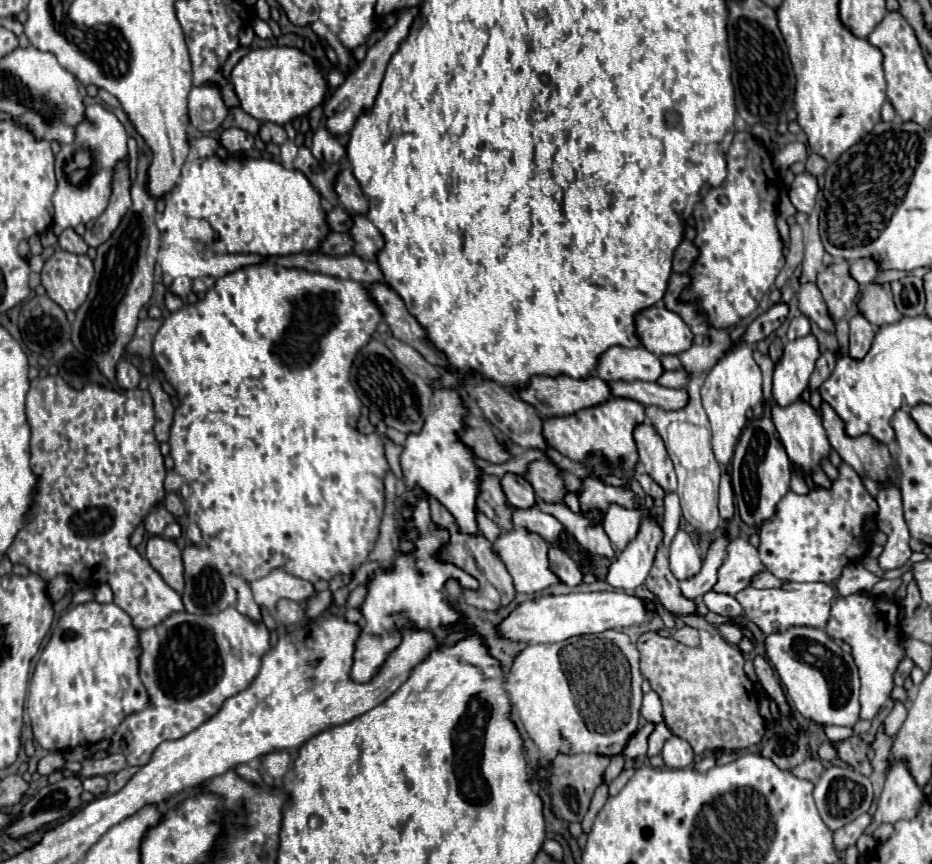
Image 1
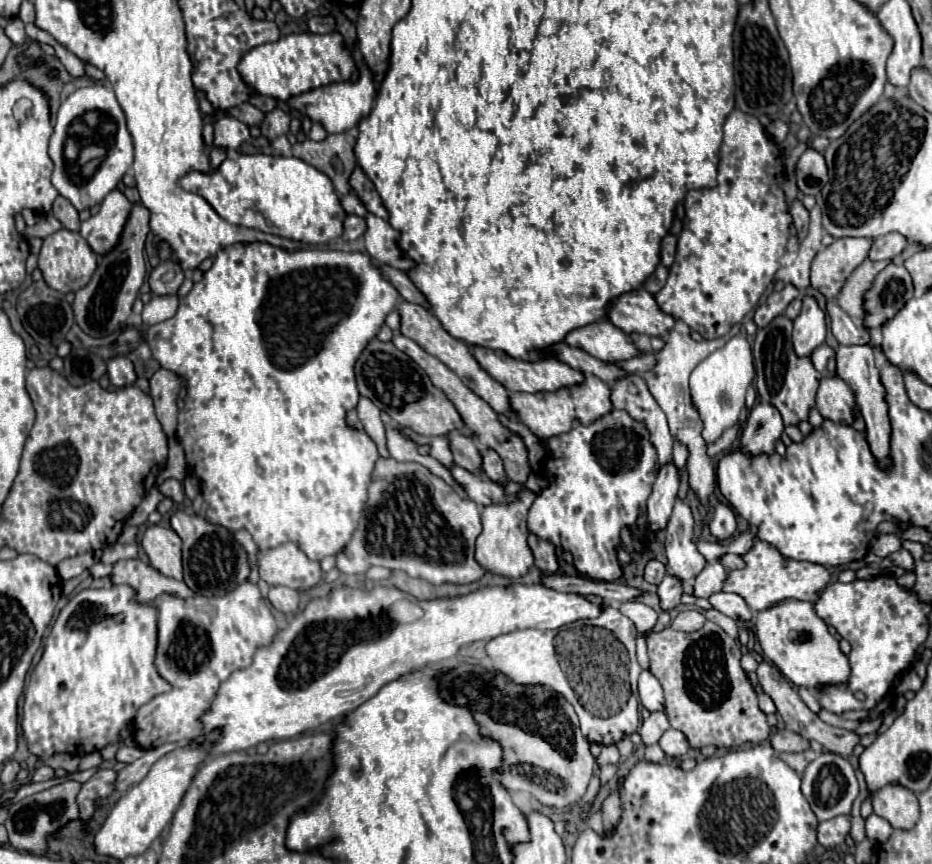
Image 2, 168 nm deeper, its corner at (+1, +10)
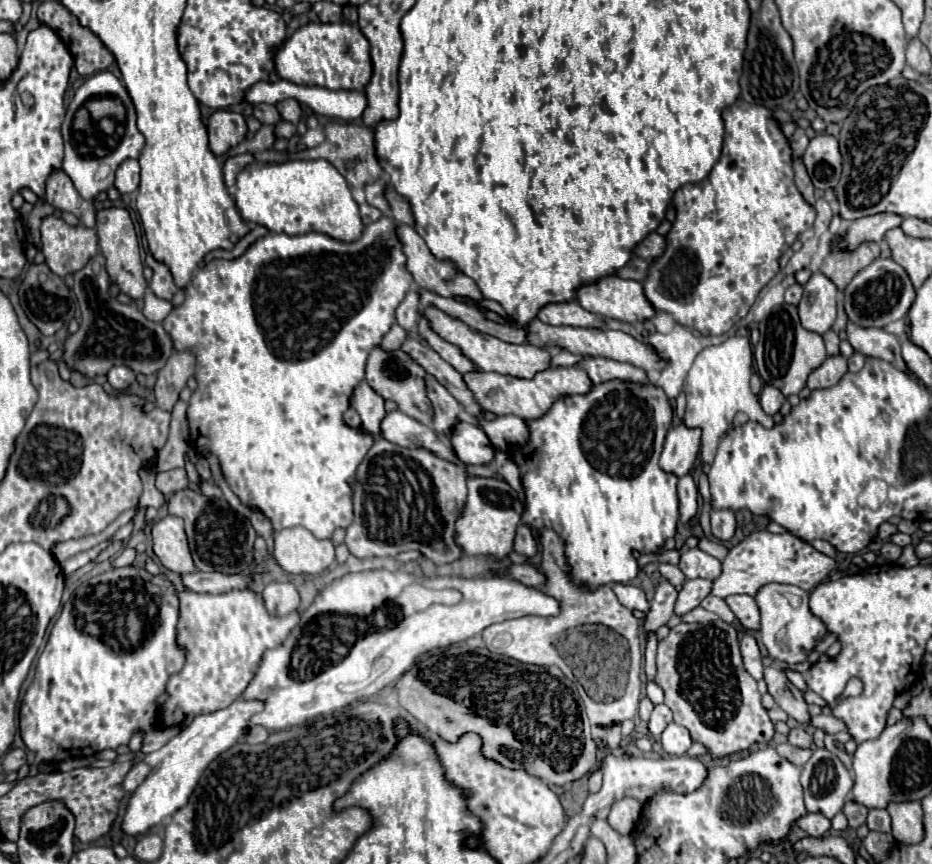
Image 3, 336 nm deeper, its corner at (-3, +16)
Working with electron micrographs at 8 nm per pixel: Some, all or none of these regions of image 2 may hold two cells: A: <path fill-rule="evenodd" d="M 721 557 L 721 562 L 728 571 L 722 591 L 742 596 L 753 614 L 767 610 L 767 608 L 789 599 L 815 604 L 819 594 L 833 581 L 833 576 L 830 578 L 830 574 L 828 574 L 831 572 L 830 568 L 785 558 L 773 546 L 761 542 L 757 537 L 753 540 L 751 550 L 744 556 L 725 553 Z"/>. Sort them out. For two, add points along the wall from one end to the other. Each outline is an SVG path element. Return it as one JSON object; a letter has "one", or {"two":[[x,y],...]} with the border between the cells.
{"A":{"two":[[741,557],[745,565],[739,569],[728,571]]}}

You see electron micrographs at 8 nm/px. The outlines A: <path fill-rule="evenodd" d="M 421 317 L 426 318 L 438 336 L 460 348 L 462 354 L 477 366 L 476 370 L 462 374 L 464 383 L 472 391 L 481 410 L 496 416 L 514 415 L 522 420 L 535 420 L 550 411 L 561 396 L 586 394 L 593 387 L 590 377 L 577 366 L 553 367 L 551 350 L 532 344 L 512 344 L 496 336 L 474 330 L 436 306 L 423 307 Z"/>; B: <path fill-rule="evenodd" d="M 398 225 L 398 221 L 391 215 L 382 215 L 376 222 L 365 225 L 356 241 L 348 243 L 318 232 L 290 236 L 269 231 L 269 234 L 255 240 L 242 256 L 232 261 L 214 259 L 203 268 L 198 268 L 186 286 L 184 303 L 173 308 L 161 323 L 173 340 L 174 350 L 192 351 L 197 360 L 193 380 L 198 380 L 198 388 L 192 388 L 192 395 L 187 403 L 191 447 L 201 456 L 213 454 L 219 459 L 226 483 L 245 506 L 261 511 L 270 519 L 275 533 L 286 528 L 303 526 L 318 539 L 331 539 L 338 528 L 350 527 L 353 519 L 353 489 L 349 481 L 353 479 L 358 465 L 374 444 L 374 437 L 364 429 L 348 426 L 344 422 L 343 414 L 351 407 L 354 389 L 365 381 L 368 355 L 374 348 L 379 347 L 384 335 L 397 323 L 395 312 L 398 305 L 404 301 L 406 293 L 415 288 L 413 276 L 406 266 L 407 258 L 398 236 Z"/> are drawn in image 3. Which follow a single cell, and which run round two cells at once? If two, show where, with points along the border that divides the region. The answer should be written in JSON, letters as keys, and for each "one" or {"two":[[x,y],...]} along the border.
{"A":{"two":[[551,367],[541,369],[528,378],[507,375],[497,371],[477,369]]},"B":"one"}

